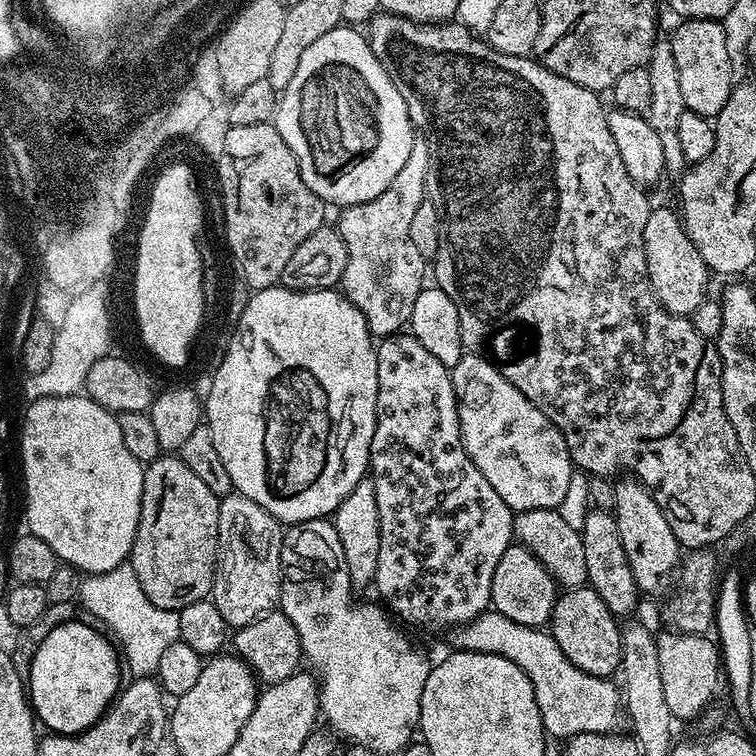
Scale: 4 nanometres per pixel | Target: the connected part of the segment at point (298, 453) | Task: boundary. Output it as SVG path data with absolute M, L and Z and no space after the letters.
M283 286L262 288L249 295L245 312L223 352L224 357L221 358L220 365L212 376L212 385L208 388L208 400L206 396L202 404L202 416L210 430L210 438L214 438L218 458L222 458L226 474L230 474L233 489L239 495L250 498L250 502L258 502L258 506L265 508L284 526L331 517L342 498L346 498L346 494L350 494L350 490L354 490L354 486L358 486L358 482L365 479L370 442L374 438L378 406L378 362L376 344L372 333L368 331L366 318L360 313L358 306L351 304L340 290L319 288L309 292L295 292Z

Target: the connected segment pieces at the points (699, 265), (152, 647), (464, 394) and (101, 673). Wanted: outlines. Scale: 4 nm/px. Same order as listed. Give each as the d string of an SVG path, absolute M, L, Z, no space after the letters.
M653 207L646 218L644 231L644 253L648 267L648 280L652 283L652 292L658 302L670 314L691 317L694 310L709 295L708 279L710 273L702 254L690 242L684 229L684 221L675 211L668 208Z
M125 562L114 570L106 570L101 575L85 577L79 588L78 600L81 607L84 606L100 620L101 622L98 622L114 637L115 643L122 649L123 663L127 667L128 664L132 667L133 677L156 676L158 662L162 662L166 646L180 638L178 630L180 613L162 610L162 606L154 606L154 602L146 598L146 590L142 590L131 563Z
M464 354L456 365L450 368L452 385L456 391L456 405L458 406L458 418L460 419L460 433L466 454L482 470L482 478L494 486L498 498L506 502L506 506L512 508L513 513L530 510L542 510L543 508L559 509L560 503L568 496L572 488L572 472L574 465L570 458L570 450L562 438L562 434L522 394L513 384L506 382L502 374L492 364L492 361L480 354Z
M80 618L68 620L62 626L50 630L50 634L46 634L42 646L38 646L34 654L30 674L26 678L26 692L30 697L30 707L35 719L43 727L45 724L48 727L45 729L52 734L75 736L77 732L85 732L108 711L122 688L122 683L120 684L122 660L113 641L99 627L91 628L90 625L83 624L82 620Z

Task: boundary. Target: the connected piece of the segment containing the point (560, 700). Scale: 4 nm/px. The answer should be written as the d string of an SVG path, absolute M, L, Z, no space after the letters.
M489 610L469 624L455 629L454 636L457 649L510 658L510 662L514 662L514 666L518 666L522 674L530 678L534 686L534 698L542 714L544 730L549 737L567 738L578 734L617 731L616 723L620 720L620 714L622 718L621 689L617 685L615 688L611 679L578 670L578 666L574 666L574 662L570 662L570 658L562 654L551 631L510 622L506 614Z

